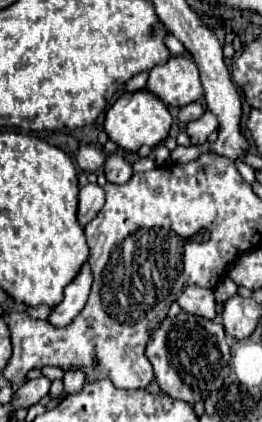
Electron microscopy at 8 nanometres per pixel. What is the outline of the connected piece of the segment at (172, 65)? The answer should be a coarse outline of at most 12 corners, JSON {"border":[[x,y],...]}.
{"border":[[189,55],[155,65],[147,89],[169,107],[203,97]]}

